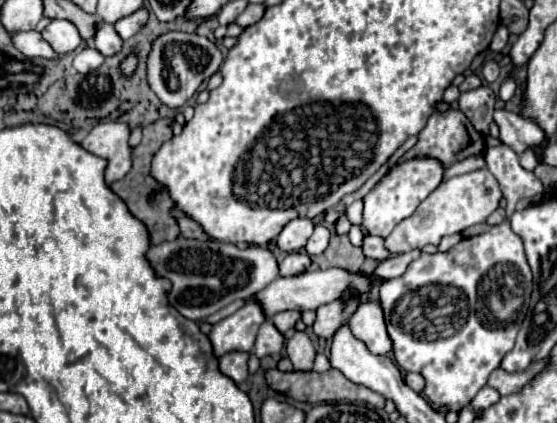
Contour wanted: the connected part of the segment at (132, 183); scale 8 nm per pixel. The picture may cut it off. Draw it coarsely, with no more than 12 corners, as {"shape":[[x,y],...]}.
{"shape":[[175,119],[143,129],[131,171],[111,189],[147,225],[151,245],[179,237],[173,199],[151,157]]}

